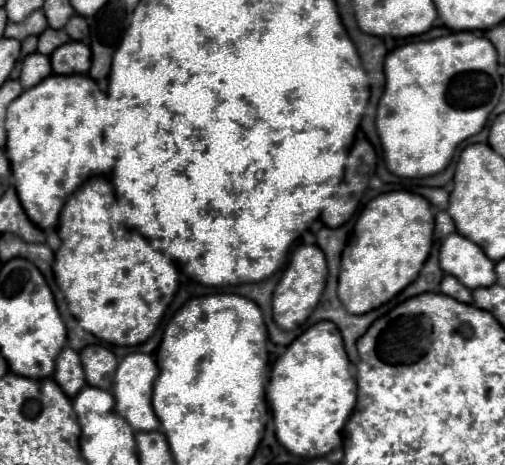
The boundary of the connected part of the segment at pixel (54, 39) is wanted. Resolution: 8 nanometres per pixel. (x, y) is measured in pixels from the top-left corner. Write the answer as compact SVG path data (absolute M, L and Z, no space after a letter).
M46 28L40 38L38 38L38 52L44 56L50 56L60 44L66 44L70 38L66 34L66 30L54 30L54 28Z

